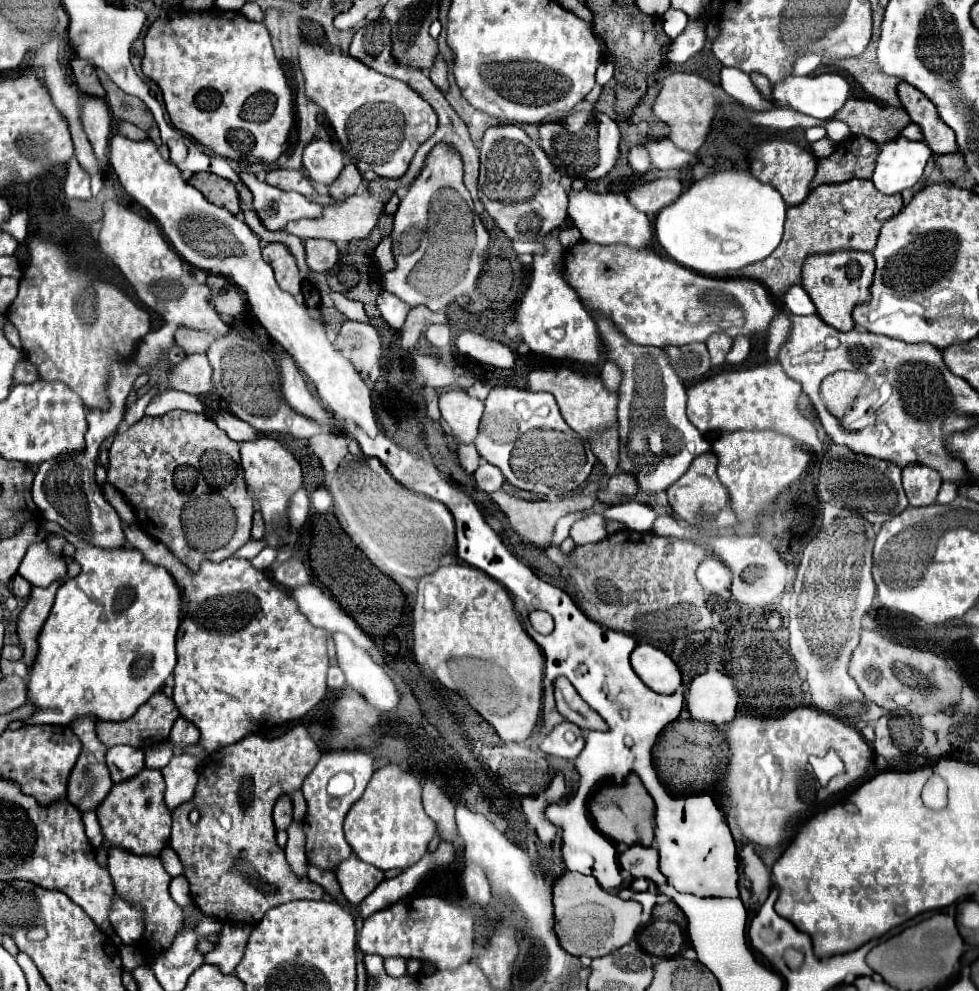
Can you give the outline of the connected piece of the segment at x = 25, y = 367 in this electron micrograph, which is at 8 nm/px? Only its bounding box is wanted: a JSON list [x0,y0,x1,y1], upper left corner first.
[13,358,39,384]

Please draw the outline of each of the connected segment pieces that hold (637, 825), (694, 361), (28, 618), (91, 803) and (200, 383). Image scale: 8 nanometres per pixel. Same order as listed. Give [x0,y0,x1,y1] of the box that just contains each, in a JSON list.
[[591,774,655,850],[663,342,711,384],[17,582,61,666],[67,716,113,812],[169,354,213,396]]

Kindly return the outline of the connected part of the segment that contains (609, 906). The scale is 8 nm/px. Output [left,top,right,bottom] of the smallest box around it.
[553,872,643,958]

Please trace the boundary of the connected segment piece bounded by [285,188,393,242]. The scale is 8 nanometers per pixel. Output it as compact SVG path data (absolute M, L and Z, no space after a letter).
M365 188L363 192L357 192L357 194L349 196L347 200L323 206L323 214L319 218L303 218L303 220L289 222L289 226L285 230L289 234L299 236L301 240L307 240L307 238L327 238L327 240L333 240L333 242L361 240L361 238L367 238L371 234L371 230L377 226L379 216L383 214L383 208L385 208L385 204L389 202L391 196L393 194L379 196L379 194L373 194Z

